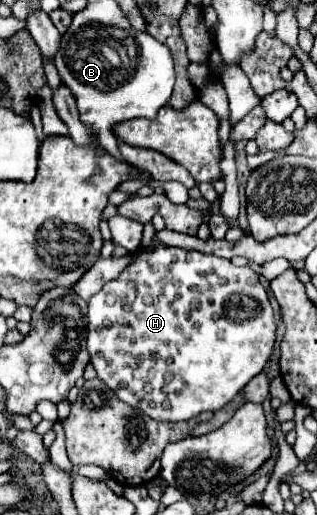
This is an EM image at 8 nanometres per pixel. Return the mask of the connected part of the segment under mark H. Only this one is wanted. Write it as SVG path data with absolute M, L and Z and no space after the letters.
M158 246L150 252L136 254L134 262L126 270L122 270L122 274L116 280L108 282L100 290L100 294L94 294L94 298L90 298L90 302L88 302L88 338L86 338L86 342L88 342L88 352L90 352L90 364L96 368L98 378L102 378L102 382L106 382L106 386L110 386L110 390L116 392L118 398L122 398L122 402L130 402L130 406L140 408L142 412L146 412L150 418L154 418L158 422L190 420L204 410L216 412L222 406L226 406L254 376L258 376L264 370L264 366L270 360L270 354L274 350L274 340L276 340L274 310L270 304L268 292L264 290L264 286L260 282L260 276L250 266L238 268L226 258L202 254L196 250Z

